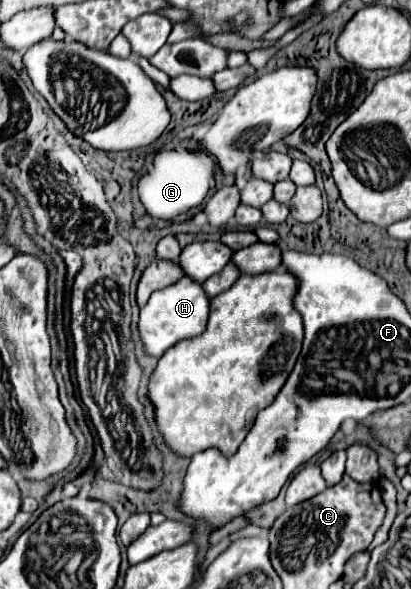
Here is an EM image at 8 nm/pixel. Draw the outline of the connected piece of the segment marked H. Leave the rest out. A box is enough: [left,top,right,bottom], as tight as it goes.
[137,277,209,359]

